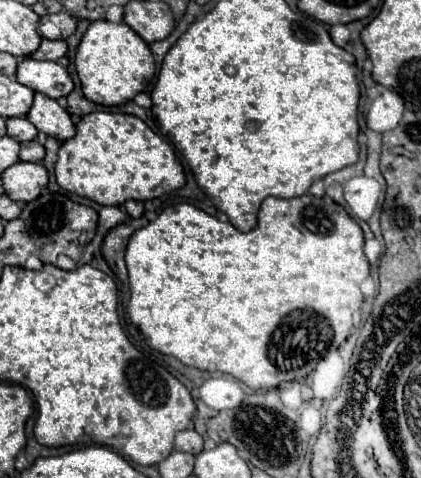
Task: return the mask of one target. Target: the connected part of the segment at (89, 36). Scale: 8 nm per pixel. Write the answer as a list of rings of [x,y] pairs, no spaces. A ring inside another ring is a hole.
[[[96,20],[88,26],[78,44],[74,64],[82,82],[84,96],[104,106],[124,104],[138,92],[144,92],[156,70],[148,44],[128,24],[110,24],[108,20]]]

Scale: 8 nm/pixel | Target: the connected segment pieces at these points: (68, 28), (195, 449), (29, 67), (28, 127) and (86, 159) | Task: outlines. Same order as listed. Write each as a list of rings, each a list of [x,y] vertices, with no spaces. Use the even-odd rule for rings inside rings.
[[[58,12],[58,14],[48,14],[48,16],[44,16],[42,20],[50,20],[50,22],[54,22],[56,26],[60,26],[60,30],[62,30],[62,40],[66,40],[70,34],[74,34],[74,30],[76,30],[76,20],[68,14],[68,12]]]
[[[182,430],[176,434],[174,448],[180,452],[188,452],[188,454],[196,456],[202,452],[202,436],[196,430]]]
[[[32,58],[18,62],[16,80],[48,98],[68,96],[74,88],[72,78],[58,62],[38,62]]]
[[[18,116],[18,118],[8,118],[6,120],[6,130],[8,130],[8,136],[18,140],[18,142],[26,142],[26,140],[34,140],[38,130],[34,124],[28,122],[28,118],[24,116]]]
[[[92,112],[76,124],[76,136],[60,146],[56,182],[78,196],[102,206],[120,206],[126,200],[152,200],[184,186],[184,170],[174,148],[150,130],[138,116]]]

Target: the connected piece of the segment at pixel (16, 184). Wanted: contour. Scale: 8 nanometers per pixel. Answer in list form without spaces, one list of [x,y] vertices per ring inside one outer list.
[[[16,162],[2,174],[4,192],[16,202],[32,202],[48,184],[48,172],[42,164]]]

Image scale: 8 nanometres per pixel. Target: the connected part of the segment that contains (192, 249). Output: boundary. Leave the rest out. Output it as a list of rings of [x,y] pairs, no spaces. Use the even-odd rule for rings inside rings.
[[[310,194],[298,196],[298,198],[266,198],[258,212],[258,224],[250,232],[238,232],[230,222],[220,222],[218,218],[194,208],[192,204],[176,204],[166,208],[154,222],[148,226],[136,230],[126,246],[126,266],[130,274],[130,304],[128,304],[128,316],[136,328],[145,337],[148,346],[156,352],[168,354],[178,358],[182,364],[208,370],[208,372],[226,372],[234,378],[242,380],[248,388],[254,390],[268,390],[276,388],[280,382],[288,380],[300,380],[306,374],[310,374],[316,364],[324,358],[328,350],[338,348],[352,330],[352,314],[360,310],[362,306],[362,290],[360,284],[370,276],[370,264],[364,256],[364,232],[358,226],[354,218],[348,216],[348,212],[330,200],[328,196],[314,198]]]

